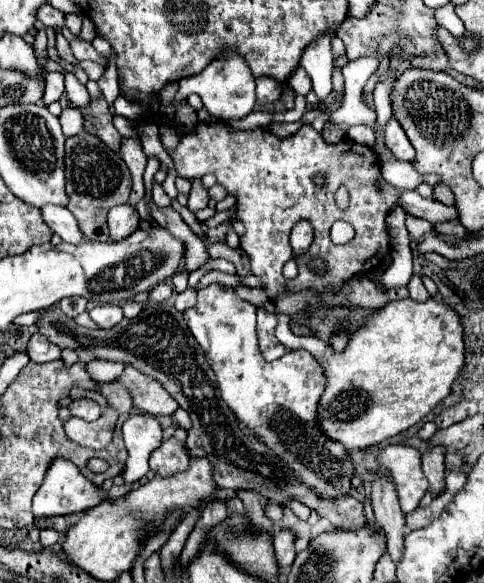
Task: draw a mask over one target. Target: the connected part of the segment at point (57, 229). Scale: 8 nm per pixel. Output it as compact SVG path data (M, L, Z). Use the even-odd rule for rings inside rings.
M47 204L41 208L41 216L43 216L45 224L51 228L51 232L61 236L61 240L71 242L71 244L79 244L81 240L85 240L77 226L75 216L65 206Z

